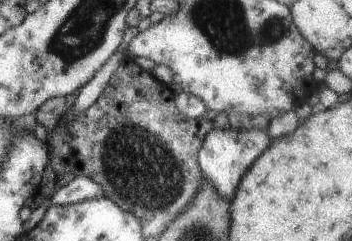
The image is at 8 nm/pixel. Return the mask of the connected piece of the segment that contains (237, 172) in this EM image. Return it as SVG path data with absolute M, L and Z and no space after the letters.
M225 126L217 129L211 128L203 138L199 151L197 152L198 166L205 182L218 193L218 196L227 201L233 197L237 183L245 170L257 159L258 155L270 144L270 137L266 132L267 128L238 130Z

